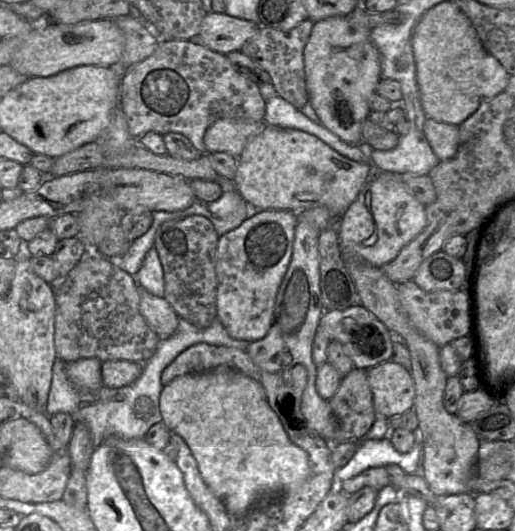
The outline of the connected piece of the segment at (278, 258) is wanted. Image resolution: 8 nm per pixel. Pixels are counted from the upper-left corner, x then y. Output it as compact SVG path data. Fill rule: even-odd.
M264 210L220 236L215 265L217 317L232 338L254 342L267 335L276 295L291 260L296 225L297 212Z

